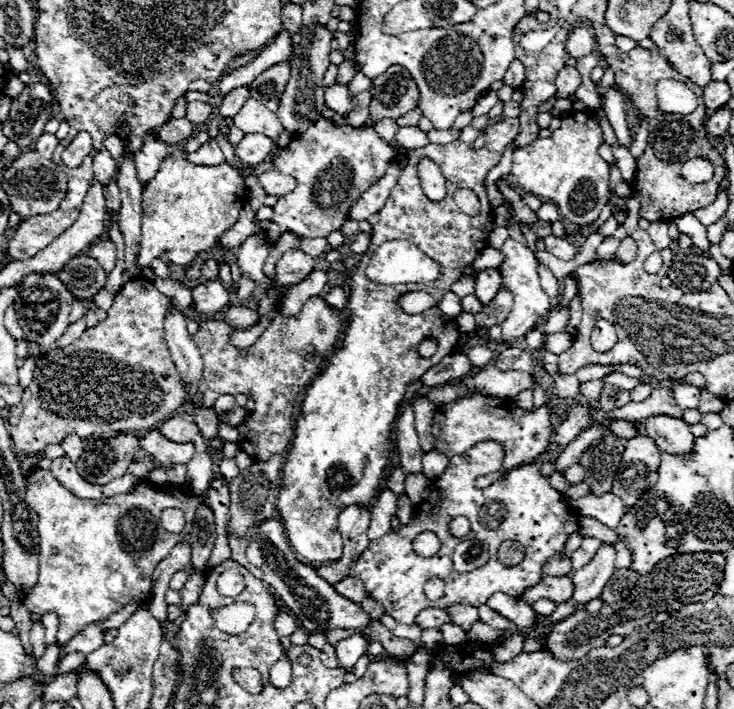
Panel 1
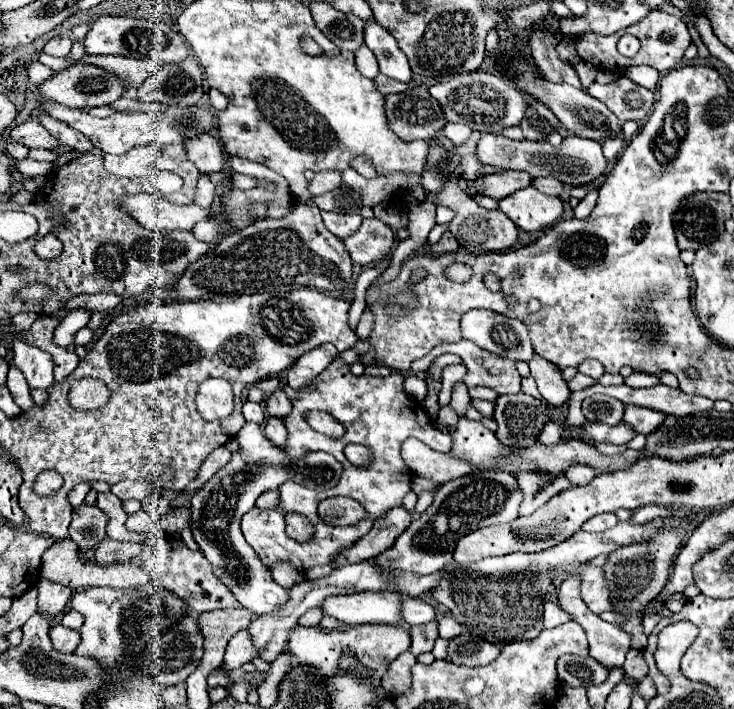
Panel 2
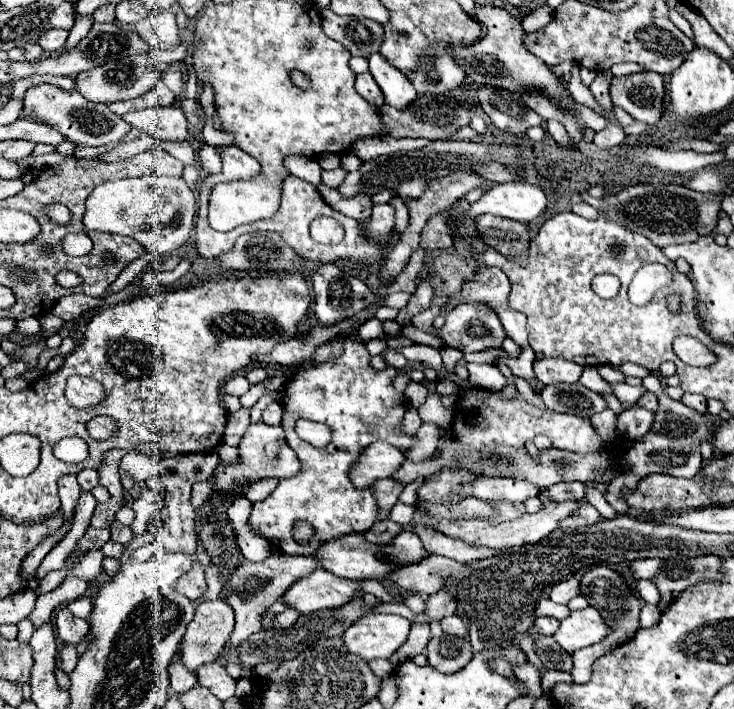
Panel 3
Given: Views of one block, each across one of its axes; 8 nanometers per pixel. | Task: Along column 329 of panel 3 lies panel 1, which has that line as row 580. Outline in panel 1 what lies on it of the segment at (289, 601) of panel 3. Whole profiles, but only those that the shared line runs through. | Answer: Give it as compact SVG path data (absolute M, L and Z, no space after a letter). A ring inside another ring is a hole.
M604 544L596 552L596 556L584 568L580 568L580 572L570 574L570 578L574 582L572 602L576 606L584 606L590 600L600 596L606 582L612 578L614 570L616 570L614 562L616 562L616 550L608 544Z

